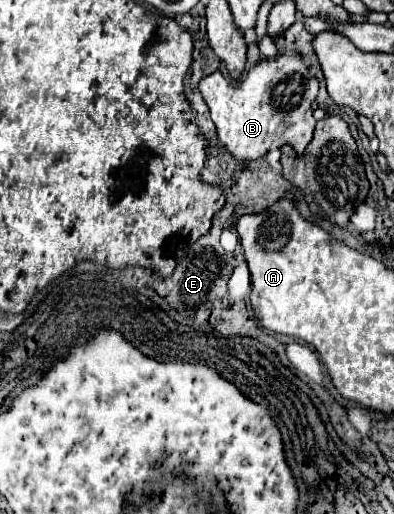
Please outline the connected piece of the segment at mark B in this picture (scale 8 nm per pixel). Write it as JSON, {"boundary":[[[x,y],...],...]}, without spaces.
{"boundary":[[[282,52],[278,60],[260,62],[254,68],[250,68],[250,72],[244,76],[244,80],[236,80],[236,82],[228,82],[220,72],[214,72],[214,74],[202,78],[198,88],[200,88],[204,102],[210,108],[212,122],[218,132],[218,140],[224,144],[224,148],[236,160],[256,160],[284,144],[290,144],[296,150],[296,154],[300,156],[314,136],[316,120],[312,116],[310,104],[318,96],[318,80],[314,76],[312,78],[308,76],[308,68],[296,52]]]}

